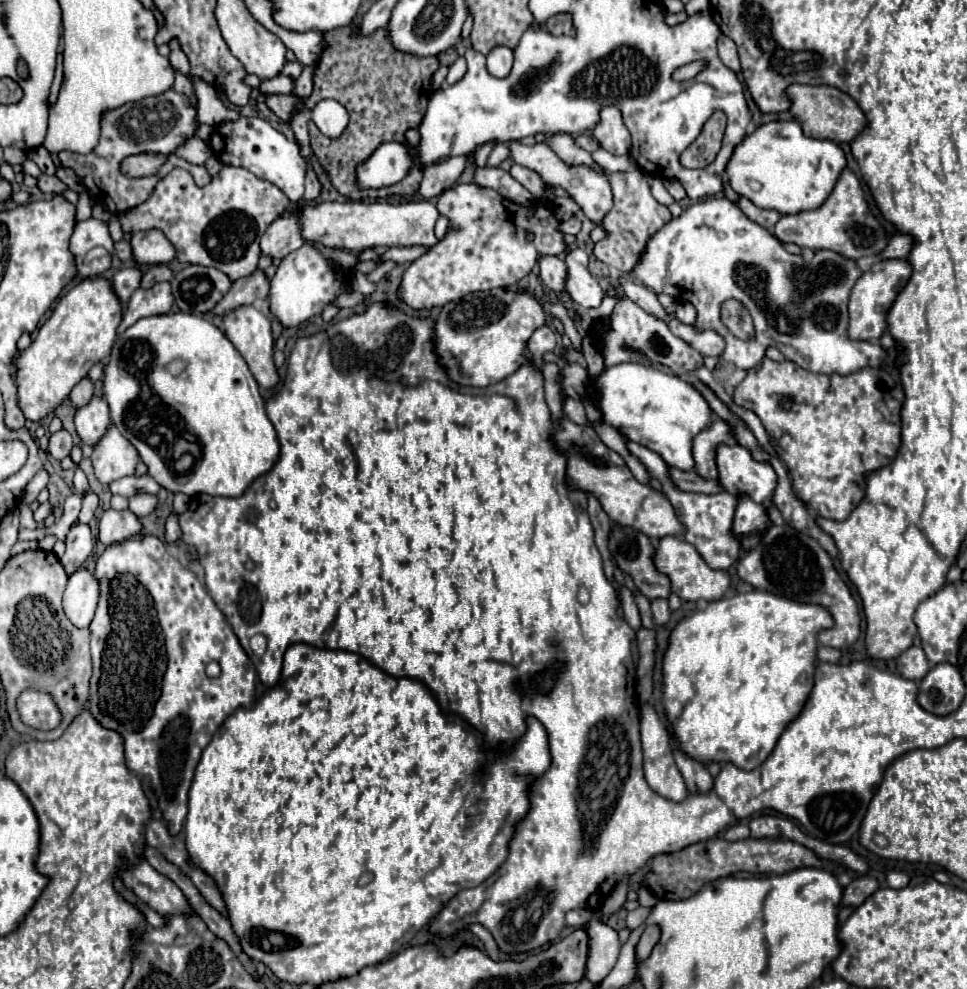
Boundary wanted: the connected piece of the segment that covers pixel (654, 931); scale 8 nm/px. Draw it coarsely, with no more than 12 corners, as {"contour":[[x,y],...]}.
{"contour":[[648,925],[636,947],[638,961],[648,959],[660,941],[660,927]]}

